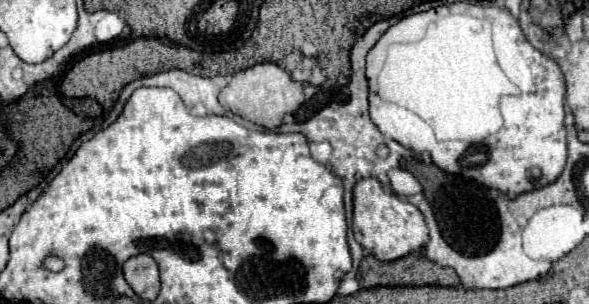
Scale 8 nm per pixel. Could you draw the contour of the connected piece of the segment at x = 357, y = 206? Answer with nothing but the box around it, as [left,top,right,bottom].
[353,179,429,261]

